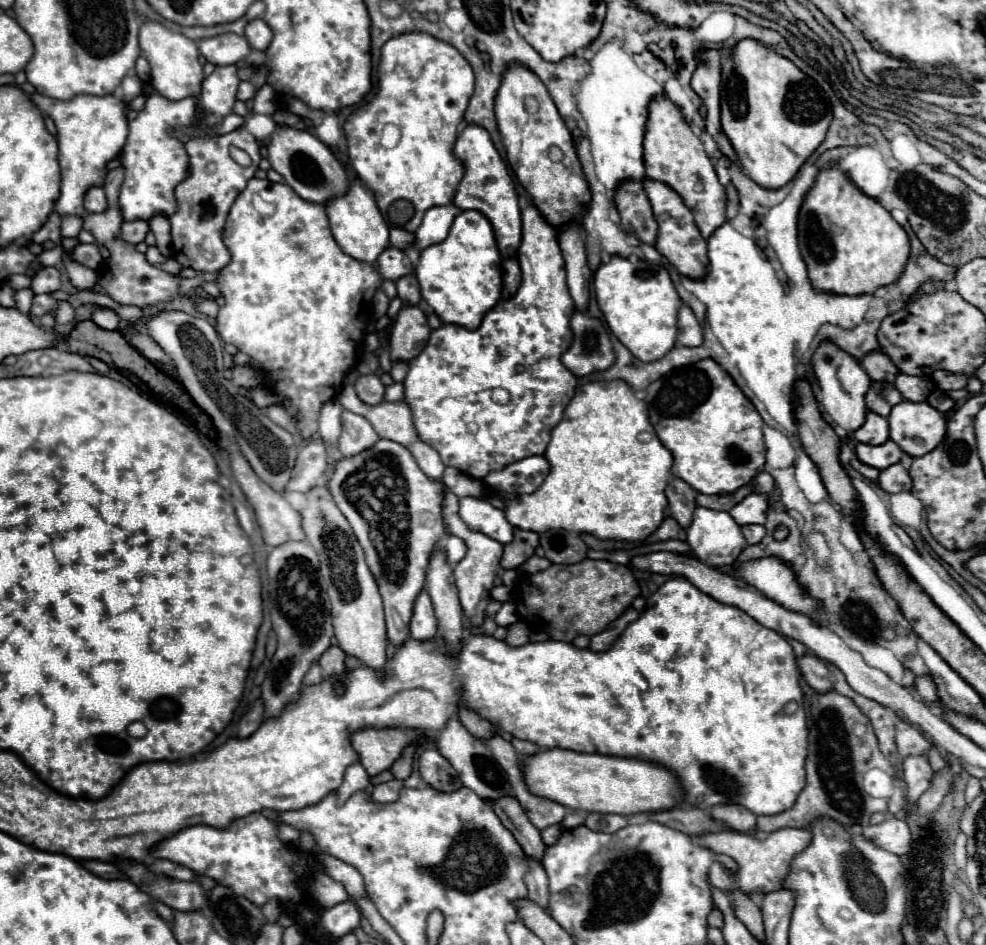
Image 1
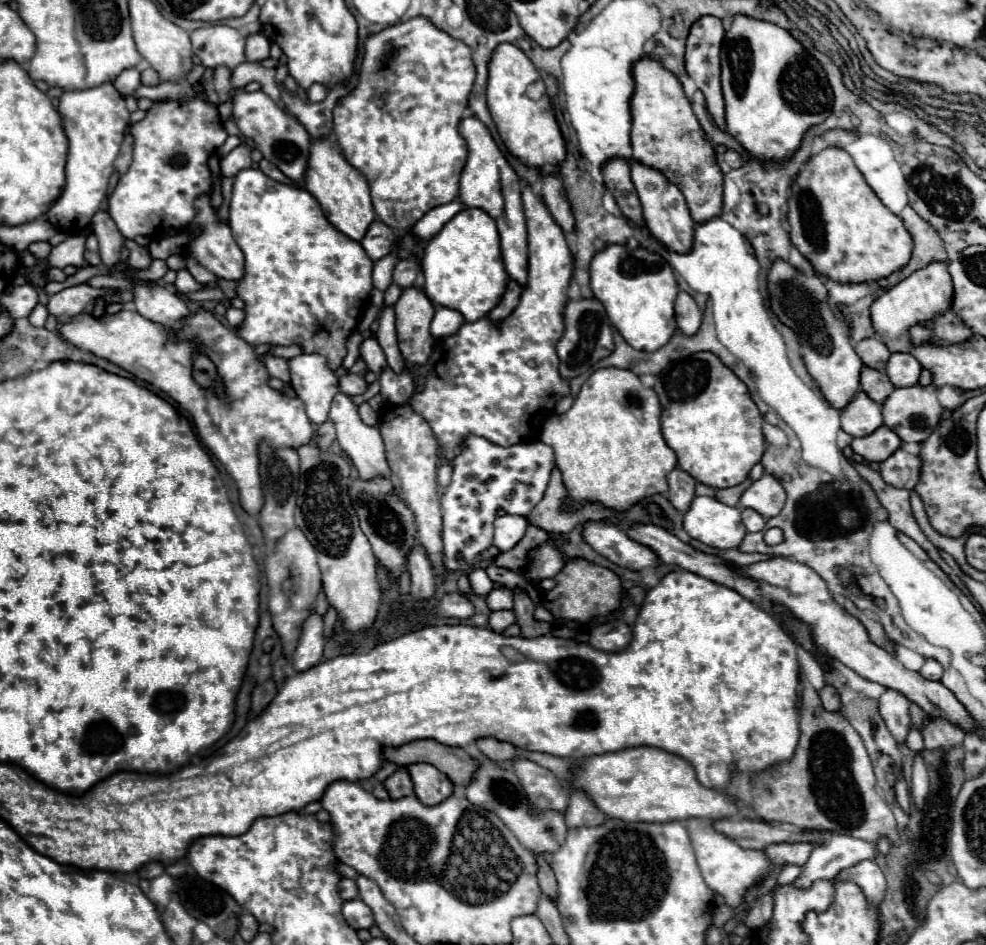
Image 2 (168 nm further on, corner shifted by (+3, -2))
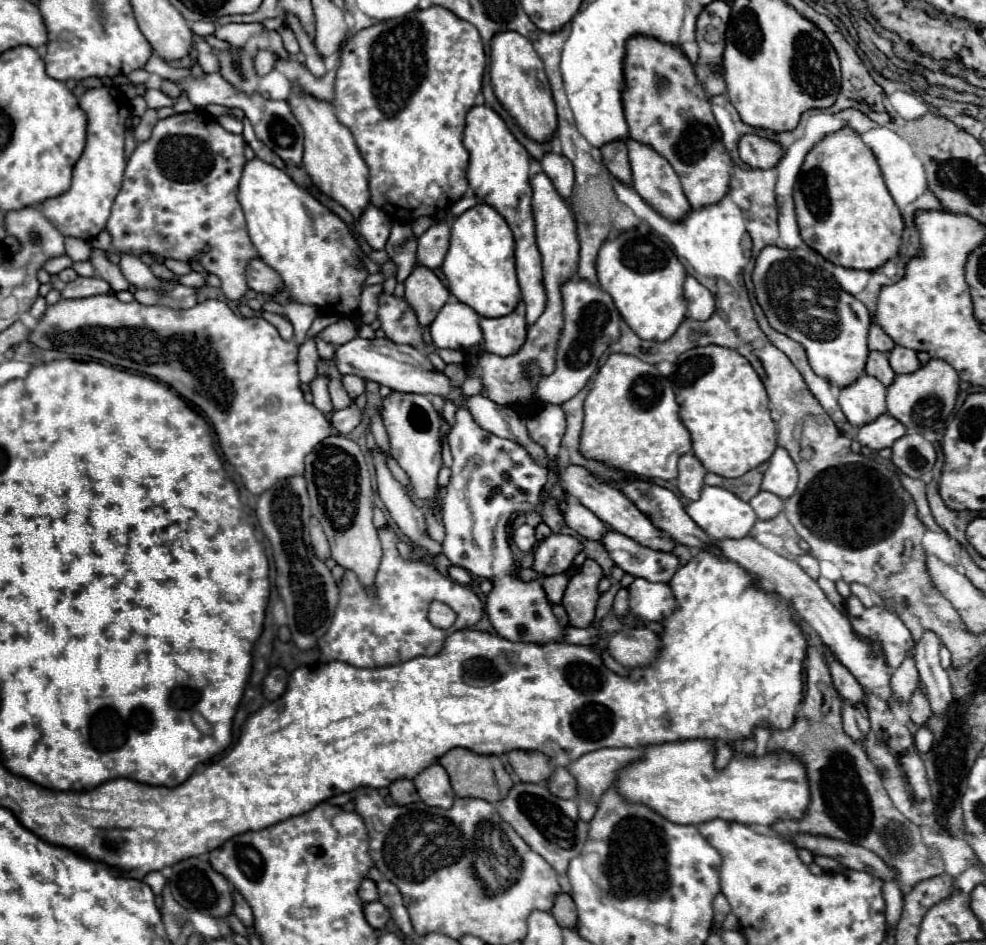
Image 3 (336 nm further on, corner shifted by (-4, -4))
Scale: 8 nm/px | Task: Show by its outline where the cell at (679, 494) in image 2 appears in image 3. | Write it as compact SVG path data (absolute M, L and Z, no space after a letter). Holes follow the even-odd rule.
M686 453L680 457L676 483L678 483L680 493L688 501L696 501L700 497L700 491L704 485L704 475L706 475L706 469L702 467L702 463L692 453Z

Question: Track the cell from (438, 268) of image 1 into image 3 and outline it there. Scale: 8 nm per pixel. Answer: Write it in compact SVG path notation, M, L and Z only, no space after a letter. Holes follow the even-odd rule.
M480 203L454 219L450 247L442 263L450 293L480 317L504 317L520 301L520 287L514 271L514 237L504 217L490 205Z

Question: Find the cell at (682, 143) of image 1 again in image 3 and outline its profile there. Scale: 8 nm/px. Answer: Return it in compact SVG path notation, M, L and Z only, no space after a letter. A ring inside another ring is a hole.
M636 35L626 43L624 77L626 89L622 101L630 137L652 147L672 165L692 209L722 201L730 191L732 159L720 145L720 129L714 121L710 101L688 57L678 47Z

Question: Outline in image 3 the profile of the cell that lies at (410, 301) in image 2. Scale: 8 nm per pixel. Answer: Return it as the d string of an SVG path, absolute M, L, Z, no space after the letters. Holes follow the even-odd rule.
M416 267L404 285L406 285L406 303L416 313L418 325L420 327L432 325L438 311L448 303L450 297L448 289L430 269L422 267Z

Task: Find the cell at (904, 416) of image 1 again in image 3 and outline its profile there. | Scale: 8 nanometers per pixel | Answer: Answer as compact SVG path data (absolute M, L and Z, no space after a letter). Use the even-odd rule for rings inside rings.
M930 359L928 365L918 369L918 373L898 375L894 379L894 385L888 387L888 413L898 419L910 433L938 433L946 427L946 419L956 405L958 383L958 373L948 363Z

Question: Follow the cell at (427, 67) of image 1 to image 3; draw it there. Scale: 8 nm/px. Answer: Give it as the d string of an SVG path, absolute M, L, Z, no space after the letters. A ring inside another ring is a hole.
M428 7L428 9L422 9L420 13L418 11L408 13L406 17L398 17L394 21L386 21L386 23L378 23L378 25L372 25L368 29L362 29L354 37L350 37L346 47L342 49L342 63L340 63L338 73L336 73L336 95L334 95L332 107L334 107L338 121L352 131L356 147L370 169L370 203L374 207L382 209L384 213L388 213L392 217L392 221L412 223L414 219L424 217L424 215L426 217L440 217L448 211L448 207L454 201L462 199L464 193L468 191L466 167L468 167L470 153L464 147L462 139L464 139L464 127L466 127L466 113L474 107L474 99L482 89L484 67L486 67L486 55L484 55L482 39L478 35L476 27L454 17L448 9L442 9L442 7Z

